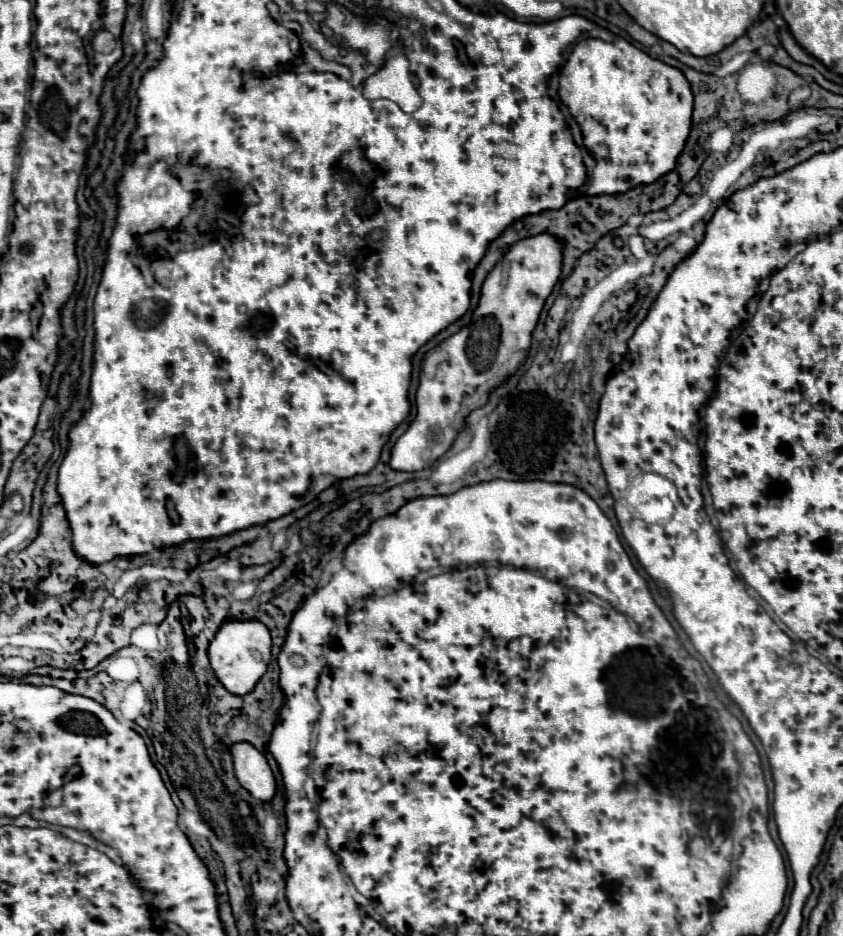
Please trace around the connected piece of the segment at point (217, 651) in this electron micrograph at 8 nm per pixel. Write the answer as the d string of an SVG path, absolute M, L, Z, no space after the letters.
M225 619L217 629L213 641L209 643L207 655L217 679L225 685L225 689L235 695L245 695L255 687L255 683L267 671L271 659L271 633L267 625L263 625L257 619L247 619L247 621Z

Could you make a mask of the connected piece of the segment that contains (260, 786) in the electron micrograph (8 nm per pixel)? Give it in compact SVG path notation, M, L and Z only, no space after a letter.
M233 743L229 747L237 781L259 801L269 801L275 795L275 777L267 759L251 743Z

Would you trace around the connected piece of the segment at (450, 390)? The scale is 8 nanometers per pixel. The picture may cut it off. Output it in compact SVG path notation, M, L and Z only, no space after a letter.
M539 233L527 239L521 239L509 247L509 251L503 255L503 259L489 271L489 275L483 281L479 303L473 311L471 323L461 327L455 335L451 335L447 341L443 341L437 349L429 353L425 361L439 361L435 365L435 371L431 375L421 375L419 387L415 393L417 401L417 417L409 425L409 429L397 439L397 443L391 449L391 467L397 471L419 471L425 467L431 467L455 441L457 433L465 425L465 417L487 403L487 397L491 389L501 385L511 373L517 371L517 367L523 361L509 361L515 353L525 353L531 347L531 333L539 321L539 313L545 305L545 299L551 295L555 283L559 281L561 273L561 259L563 259L563 247L565 243L549 233Z

